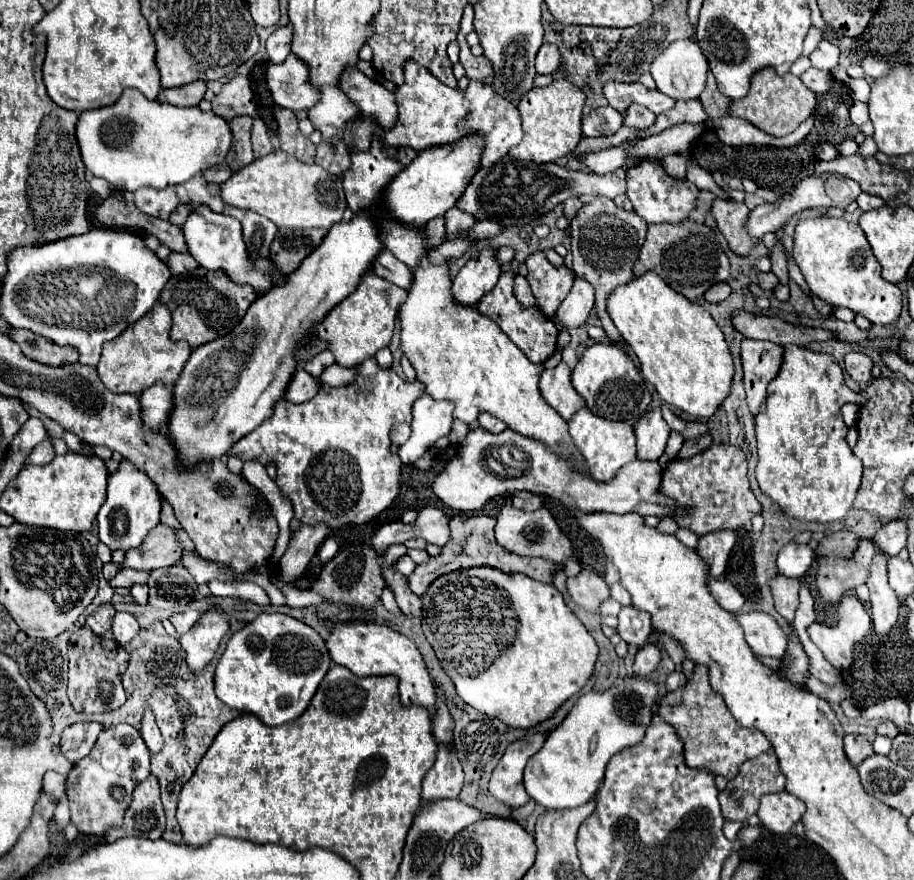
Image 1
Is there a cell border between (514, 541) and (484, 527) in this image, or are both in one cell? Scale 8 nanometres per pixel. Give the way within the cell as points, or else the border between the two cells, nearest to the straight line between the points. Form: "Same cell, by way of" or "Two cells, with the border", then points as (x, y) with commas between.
Two cells, with the border (496, 519), (496, 541), (505, 550), (520, 557), (546, 558), (561, 566)

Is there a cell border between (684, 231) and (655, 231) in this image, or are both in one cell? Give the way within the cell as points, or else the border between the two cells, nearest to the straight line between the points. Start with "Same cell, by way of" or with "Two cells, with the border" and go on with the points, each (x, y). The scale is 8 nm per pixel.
Same cell, by way of (667, 242)

